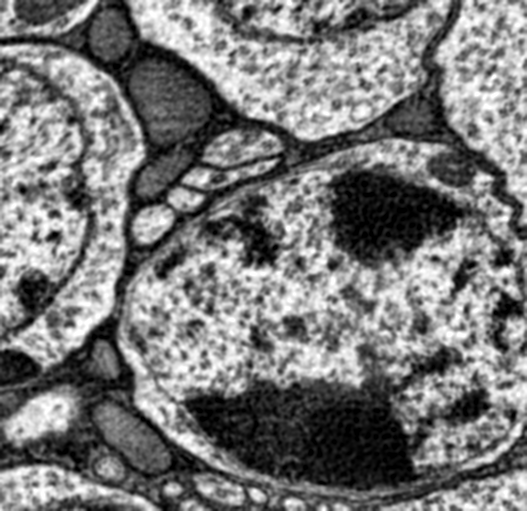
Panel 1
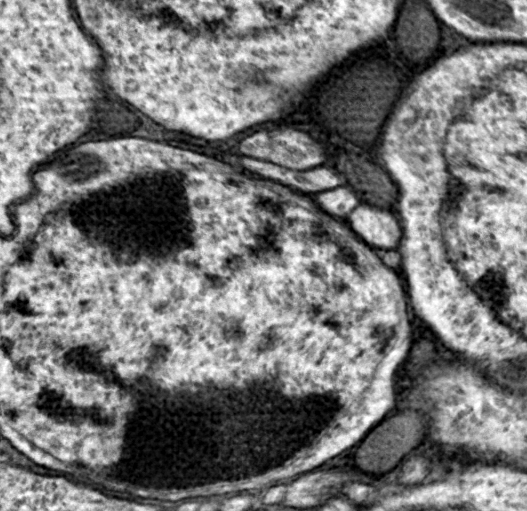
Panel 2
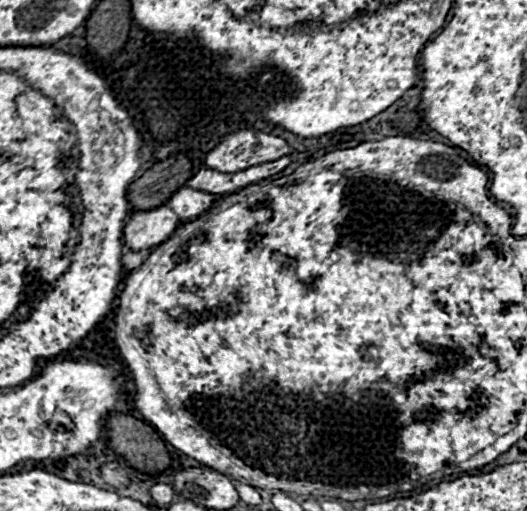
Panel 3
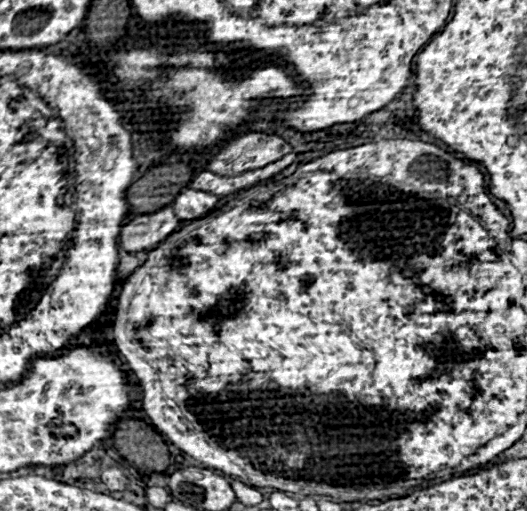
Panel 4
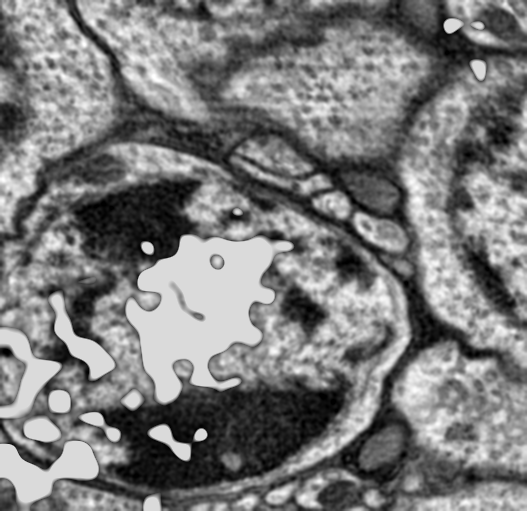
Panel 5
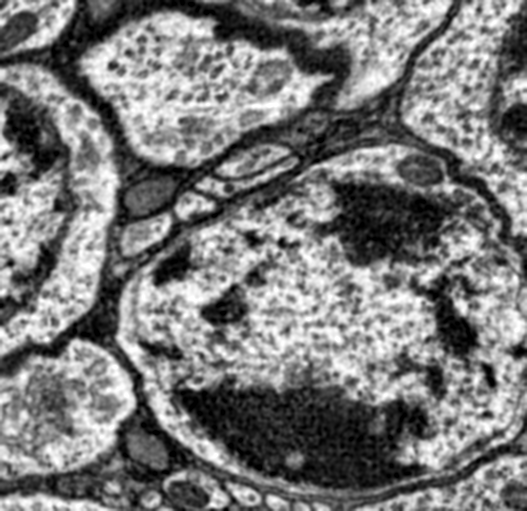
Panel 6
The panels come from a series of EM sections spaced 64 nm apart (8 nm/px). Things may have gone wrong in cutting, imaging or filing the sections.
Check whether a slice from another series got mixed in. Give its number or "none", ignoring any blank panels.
none

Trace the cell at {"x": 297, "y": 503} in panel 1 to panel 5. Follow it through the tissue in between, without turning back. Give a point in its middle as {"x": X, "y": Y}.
{"x": 248, "y": 501}

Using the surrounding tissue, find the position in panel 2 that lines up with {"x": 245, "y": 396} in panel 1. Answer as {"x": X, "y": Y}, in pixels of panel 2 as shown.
{"x": 281, "y": 396}

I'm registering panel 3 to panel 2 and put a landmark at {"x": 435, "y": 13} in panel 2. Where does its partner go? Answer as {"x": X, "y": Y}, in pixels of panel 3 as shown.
{"x": 91, "y": 13}

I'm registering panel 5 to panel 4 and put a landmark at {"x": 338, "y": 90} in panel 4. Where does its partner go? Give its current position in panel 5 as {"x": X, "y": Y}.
{"x": 188, "y": 90}

